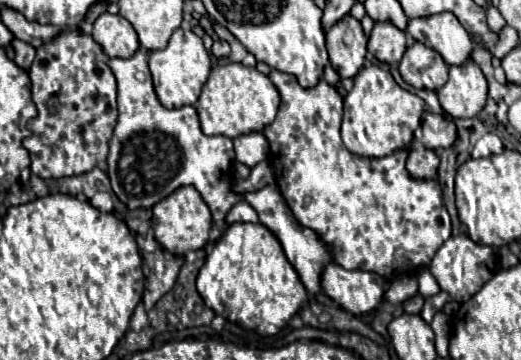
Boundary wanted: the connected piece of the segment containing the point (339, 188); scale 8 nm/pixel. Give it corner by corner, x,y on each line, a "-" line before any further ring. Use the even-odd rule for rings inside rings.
271,70
269,74
271,82
275,84
275,88
279,90
281,94
281,104
279,104
279,112
277,112
277,118
273,124
269,124
263,134
265,138
269,140
269,146
271,146
271,166
273,166
273,172
275,172
275,178
277,178
277,184
279,184
279,190
283,194
283,198
287,200
291,212
295,214
295,218
307,226
307,228
313,228
327,244
333,246
333,260
335,264
343,266
345,270
367,270
367,272
375,272
379,276
383,276
385,280
395,280
399,278
401,274
405,272
417,272
419,268
425,268
429,266
433,254
439,250
441,242
445,242
449,236
451,236
451,220
449,220
449,212
443,204
443,194
441,194
441,188
435,180
415,180
409,176
409,172
405,170
405,160
407,160
407,154
409,154
409,148
403,148
403,150
397,150
393,152
391,156
385,156
385,158
361,158
361,156
353,156
341,142
341,118
343,118
343,98
341,94
329,86
325,80
321,80
315,88
301,88
297,78
293,78
291,74
285,74
285,72
279,72
279,70

